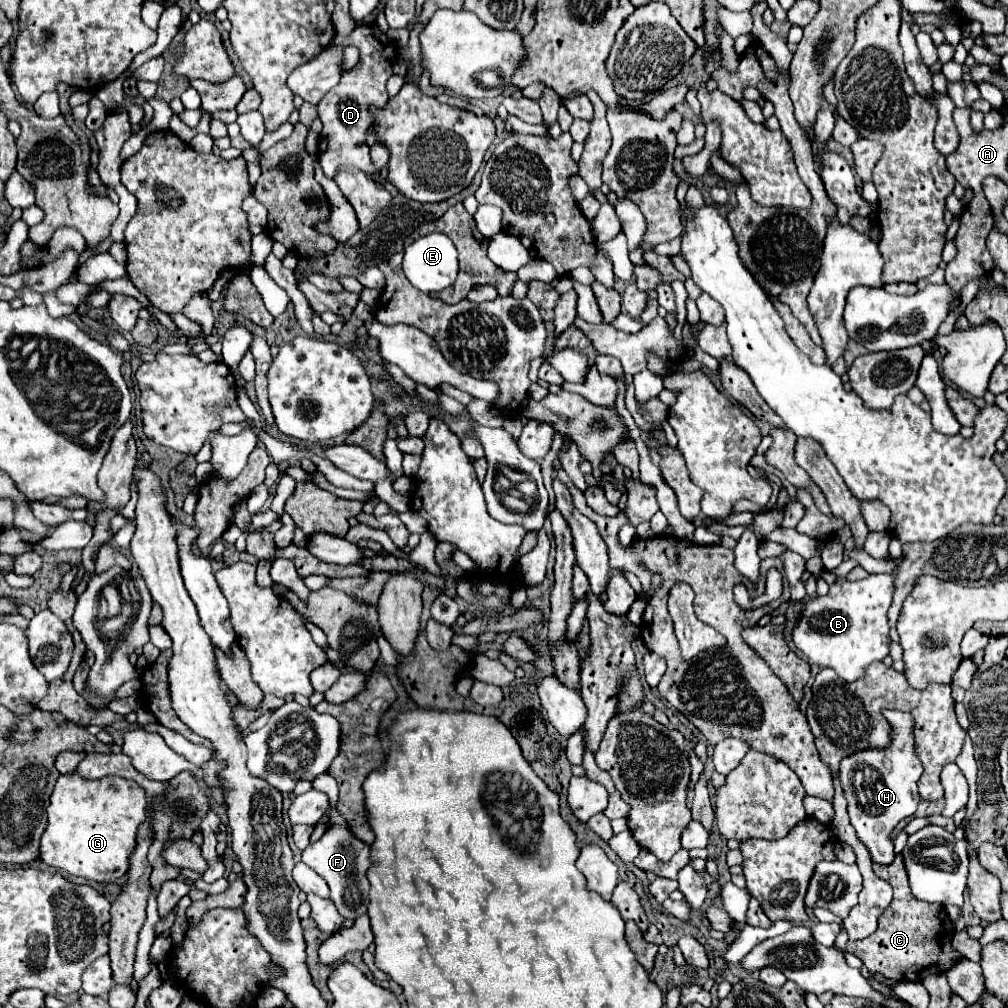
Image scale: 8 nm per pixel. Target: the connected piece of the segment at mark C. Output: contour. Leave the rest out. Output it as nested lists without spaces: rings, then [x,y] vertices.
[[[895,856],[895,860],[887,866],[873,864],[873,872],[893,886],[893,902],[879,918],[877,930],[859,942],[849,940],[847,952],[855,952],[869,972],[877,972],[893,980],[922,982],[927,976],[949,972],[961,960],[961,954],[953,948],[951,940],[955,930],[945,908],[941,904],[915,900],[901,856]]]

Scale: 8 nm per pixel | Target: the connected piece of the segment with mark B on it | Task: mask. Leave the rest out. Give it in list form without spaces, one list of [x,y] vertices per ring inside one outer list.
[[[871,574],[859,582],[833,584],[829,594],[817,596],[793,628],[793,642],[803,656],[819,668],[833,668],[845,682],[855,682],[873,662],[889,656],[887,608],[893,598],[893,576]]]

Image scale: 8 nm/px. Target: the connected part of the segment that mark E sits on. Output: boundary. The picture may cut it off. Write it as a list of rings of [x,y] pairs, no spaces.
[[[427,234],[405,246],[403,272],[423,292],[439,292],[455,282],[457,250],[443,234]]]

